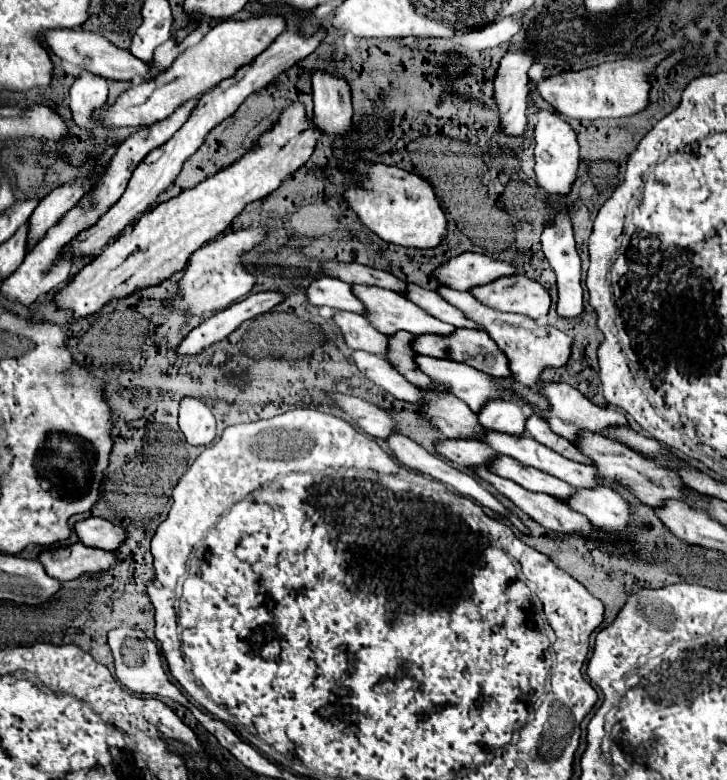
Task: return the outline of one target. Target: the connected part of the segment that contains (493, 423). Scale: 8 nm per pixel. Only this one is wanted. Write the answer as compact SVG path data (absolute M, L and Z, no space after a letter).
M497 399L489 401L481 413L477 415L481 425L487 429L499 431L499 433L509 433L513 437L525 437L525 409L509 399Z

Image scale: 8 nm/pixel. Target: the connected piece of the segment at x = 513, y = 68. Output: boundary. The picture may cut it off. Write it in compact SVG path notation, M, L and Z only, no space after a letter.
M523 49L509 51L501 59L495 77L495 101L501 111L503 131L509 135L523 135L527 127L529 109L529 77L527 71L535 63L535 57Z

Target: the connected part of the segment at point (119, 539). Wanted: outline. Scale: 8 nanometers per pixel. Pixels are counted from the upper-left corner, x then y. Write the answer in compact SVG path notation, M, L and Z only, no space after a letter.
M89 517L85 521L75 523L75 533L79 535L81 543L91 547L101 547L107 551L115 551L127 539L123 527L101 517Z

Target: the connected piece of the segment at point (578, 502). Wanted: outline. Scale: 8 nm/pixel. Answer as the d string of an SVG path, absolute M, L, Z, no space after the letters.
M611 487L577 489L569 507L583 513L593 525L611 531L623 531L633 521L631 503Z

